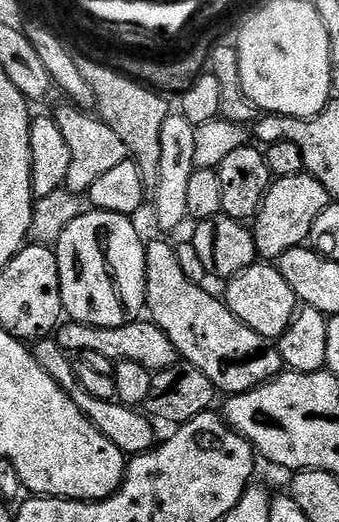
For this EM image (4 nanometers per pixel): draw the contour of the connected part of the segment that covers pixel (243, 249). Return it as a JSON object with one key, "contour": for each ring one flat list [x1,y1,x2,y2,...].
{"contour":[[216,169,195,170,193,176,189,178,188,185,188,207,189,216,194,220,204,220,195,230,193,241,197,248,197,256,201,256,201,264,212,275,215,274,222,280,230,280,236,274,255,265,257,261,257,251,255,249,255,235,250,229,247,230,242,221,238,218,228,218,222,213,221,204,221,180]]}

